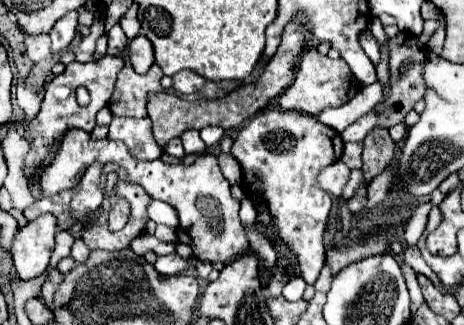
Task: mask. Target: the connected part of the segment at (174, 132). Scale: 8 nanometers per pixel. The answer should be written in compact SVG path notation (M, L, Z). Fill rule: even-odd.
M288 23L284 27L282 33L282 41L278 45L276 55L270 59L270 63L266 65L264 73L260 75L260 79L252 85L246 85L242 89L236 89L232 93L228 93L226 97L220 99L200 99L200 101L184 101L176 95L168 95L168 93L154 93L148 95L148 117L152 119L152 133L154 139L160 147L168 145L170 139L180 137L186 129L202 129L206 125L218 125L222 129L234 129L240 127L242 123L250 121L256 113L260 113L270 99L274 99L276 95L280 95L286 87L292 85L294 81L294 71L296 71L296 63L300 59L300 53L304 51L306 45L306 31L302 23Z

